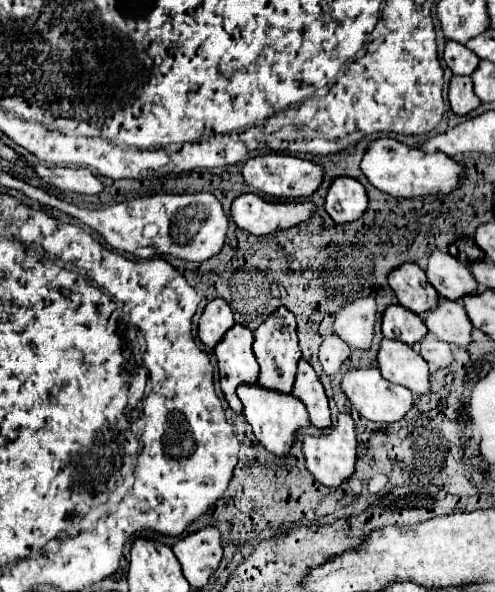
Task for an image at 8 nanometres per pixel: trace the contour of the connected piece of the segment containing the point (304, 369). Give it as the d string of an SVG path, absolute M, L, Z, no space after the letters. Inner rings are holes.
M307 360L299 362L297 378L295 378L295 386L293 386L291 394L305 404L305 408L309 412L309 420L313 426L317 426L317 428L331 426L331 414L329 414L323 384L319 382L315 370L311 368L311 364Z

